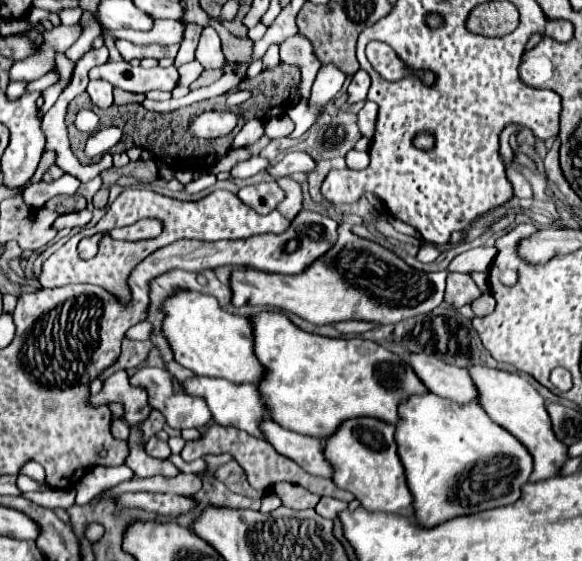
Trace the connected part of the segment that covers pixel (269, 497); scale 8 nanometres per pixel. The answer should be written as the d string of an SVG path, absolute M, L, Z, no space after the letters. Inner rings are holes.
M272 491L266 492L262 498L260 512L268 514L282 505L280 498Z

